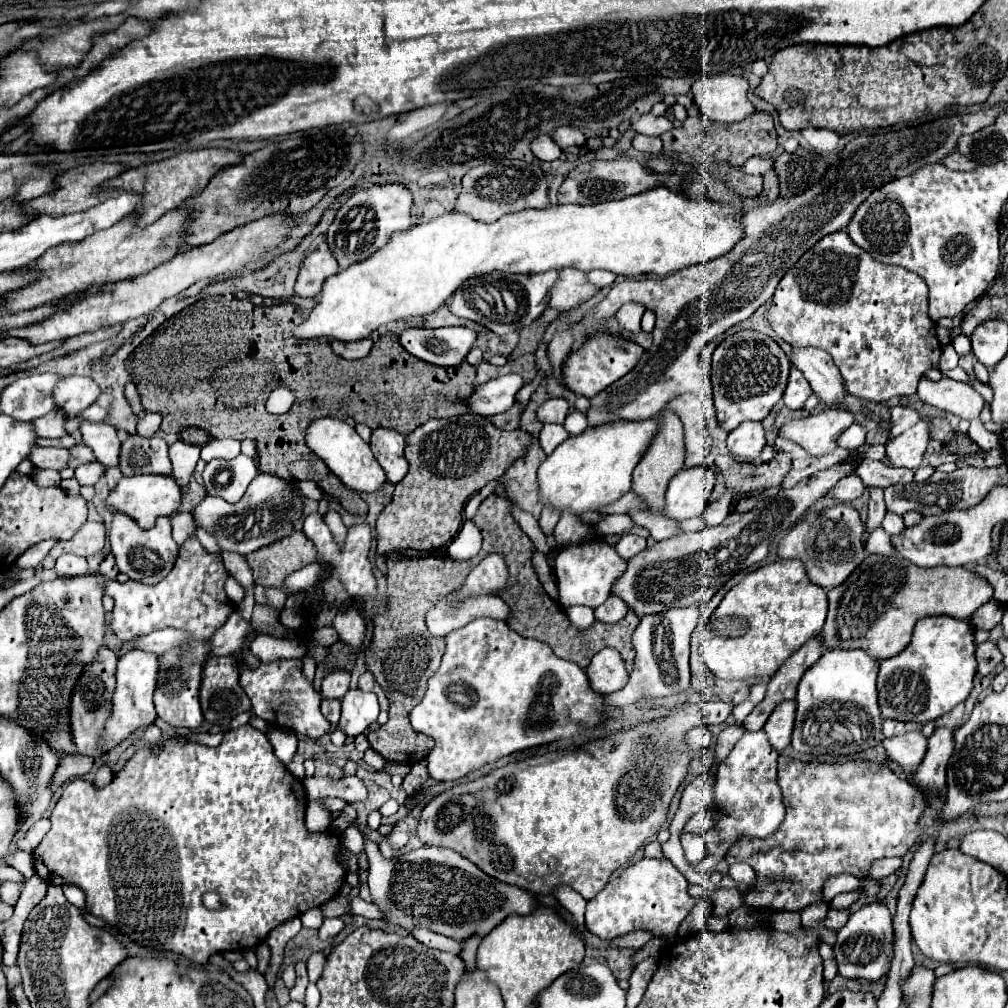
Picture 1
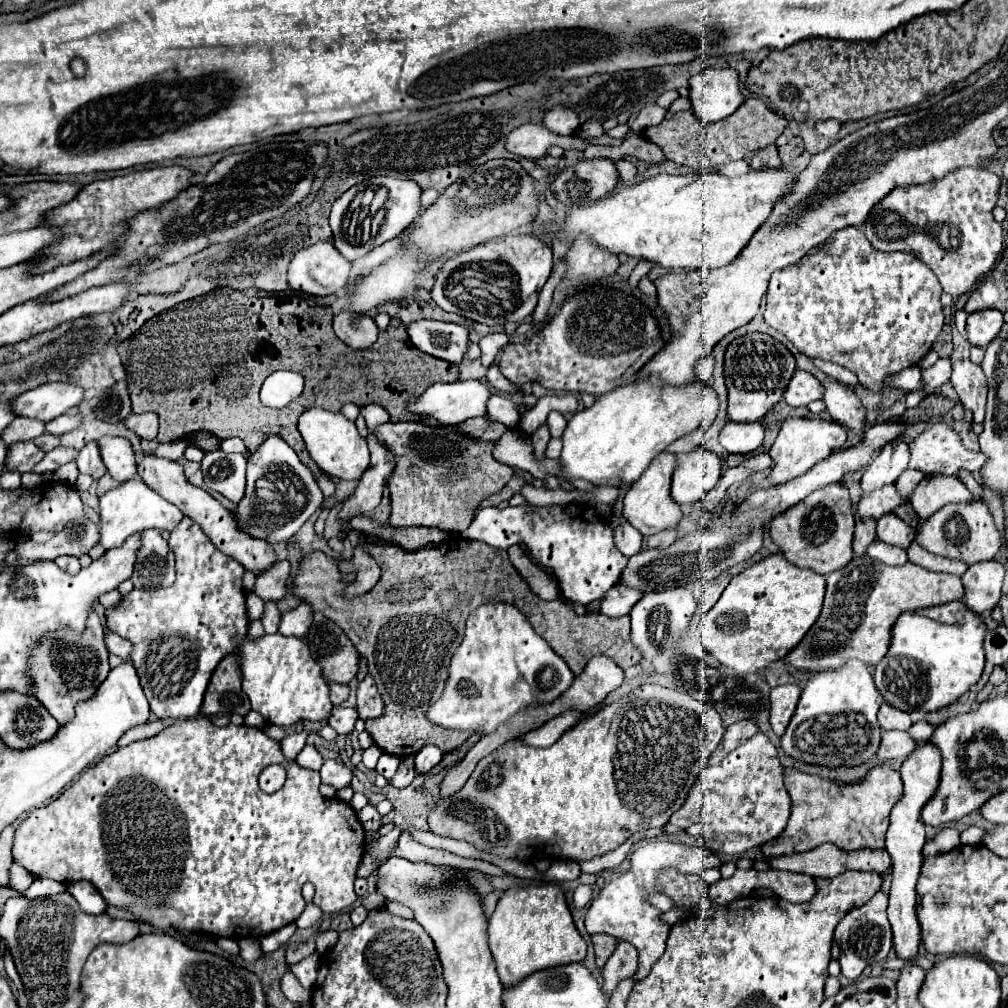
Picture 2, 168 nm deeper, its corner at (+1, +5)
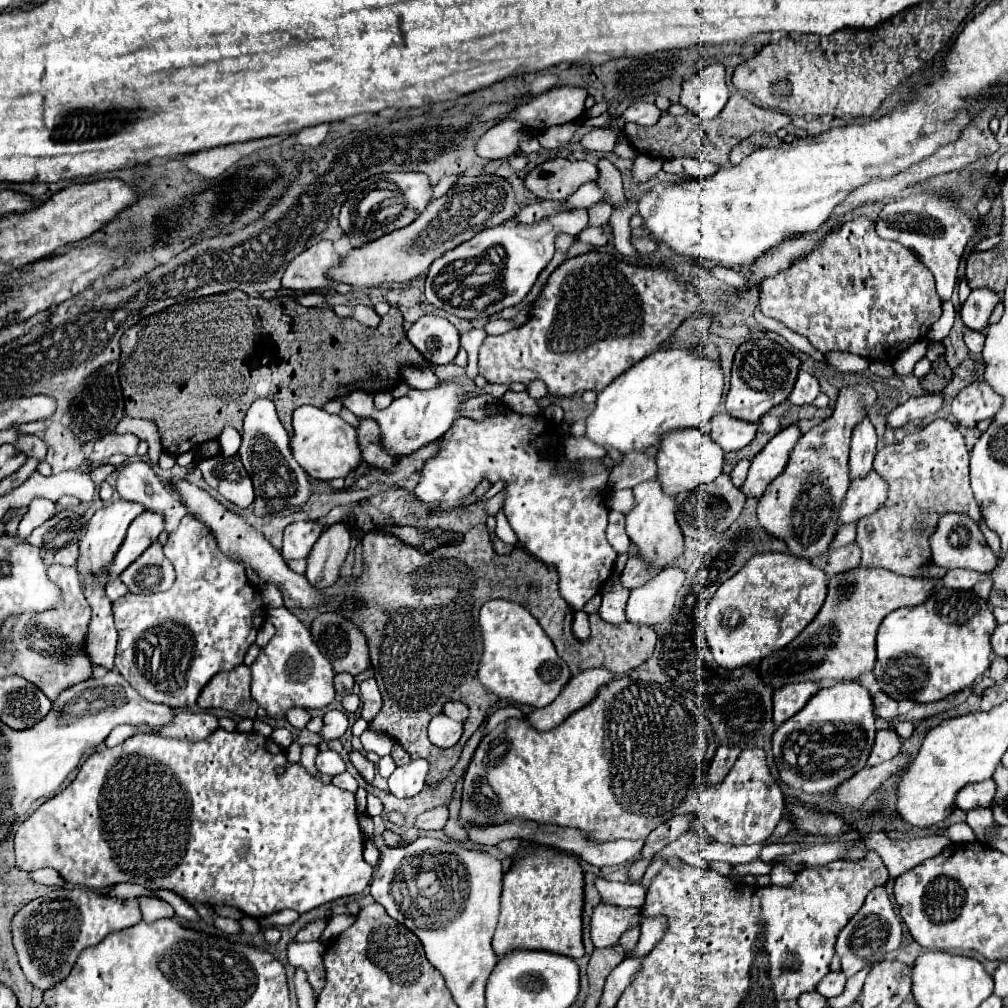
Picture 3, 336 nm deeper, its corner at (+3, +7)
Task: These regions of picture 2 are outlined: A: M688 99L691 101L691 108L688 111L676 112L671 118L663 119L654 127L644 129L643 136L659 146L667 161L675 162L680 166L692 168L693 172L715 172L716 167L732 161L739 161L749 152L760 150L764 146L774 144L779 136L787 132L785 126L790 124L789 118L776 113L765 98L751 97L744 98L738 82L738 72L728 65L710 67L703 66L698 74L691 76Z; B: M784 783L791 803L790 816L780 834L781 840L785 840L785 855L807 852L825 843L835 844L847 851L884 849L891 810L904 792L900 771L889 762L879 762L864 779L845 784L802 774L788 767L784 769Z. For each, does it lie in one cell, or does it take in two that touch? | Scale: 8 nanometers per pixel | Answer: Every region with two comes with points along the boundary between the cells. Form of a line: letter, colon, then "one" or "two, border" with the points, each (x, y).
A: two, border (746, 99), (732, 114), (711, 123), (704, 123), (690, 108)
B: one

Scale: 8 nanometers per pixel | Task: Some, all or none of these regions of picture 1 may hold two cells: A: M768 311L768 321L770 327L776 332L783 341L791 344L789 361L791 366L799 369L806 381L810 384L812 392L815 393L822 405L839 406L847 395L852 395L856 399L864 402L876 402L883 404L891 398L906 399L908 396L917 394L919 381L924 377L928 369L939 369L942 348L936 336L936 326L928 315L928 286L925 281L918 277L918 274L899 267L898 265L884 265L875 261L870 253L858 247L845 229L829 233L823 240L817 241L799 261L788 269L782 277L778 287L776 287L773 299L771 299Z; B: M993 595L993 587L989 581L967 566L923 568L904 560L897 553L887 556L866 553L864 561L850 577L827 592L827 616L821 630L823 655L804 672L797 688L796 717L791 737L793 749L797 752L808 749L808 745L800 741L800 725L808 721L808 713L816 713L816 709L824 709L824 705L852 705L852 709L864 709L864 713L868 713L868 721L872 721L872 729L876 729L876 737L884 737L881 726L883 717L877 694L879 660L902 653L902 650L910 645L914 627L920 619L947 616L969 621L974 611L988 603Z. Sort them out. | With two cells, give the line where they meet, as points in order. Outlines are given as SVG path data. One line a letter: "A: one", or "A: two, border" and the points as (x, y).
A: two, border (791, 346), (811, 346), (826, 351), (838, 370), (847, 394)
B: two, border (824, 648), (863, 648), (879, 659)

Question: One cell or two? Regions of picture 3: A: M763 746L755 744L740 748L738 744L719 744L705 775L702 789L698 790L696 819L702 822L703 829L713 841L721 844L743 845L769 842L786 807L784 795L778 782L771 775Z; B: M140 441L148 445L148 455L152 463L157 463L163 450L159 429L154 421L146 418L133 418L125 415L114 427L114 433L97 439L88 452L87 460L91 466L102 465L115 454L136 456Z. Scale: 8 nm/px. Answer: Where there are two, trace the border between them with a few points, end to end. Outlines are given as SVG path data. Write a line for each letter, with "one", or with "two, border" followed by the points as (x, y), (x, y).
A: two, border (742, 749), (732, 765), (718, 781), (704, 782)
B: two, border (114, 433), (124, 434), (130, 432), (140, 440)

